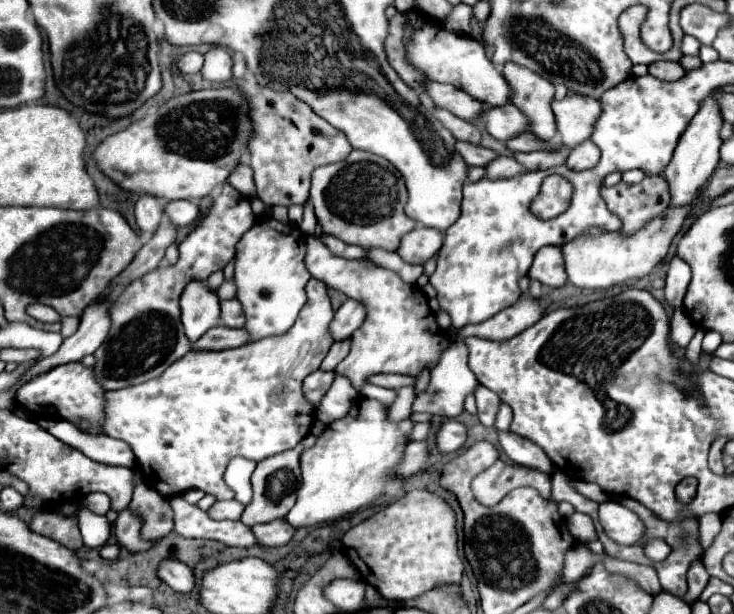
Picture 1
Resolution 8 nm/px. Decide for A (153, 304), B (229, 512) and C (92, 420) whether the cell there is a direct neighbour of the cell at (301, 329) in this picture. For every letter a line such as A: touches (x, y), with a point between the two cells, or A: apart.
A: touches (150, 378)
B: touches (225, 499)
C: touches (104, 412)

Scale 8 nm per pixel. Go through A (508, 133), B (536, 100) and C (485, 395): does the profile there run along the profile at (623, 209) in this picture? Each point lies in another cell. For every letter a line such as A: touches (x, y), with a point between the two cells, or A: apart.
A: apart
B: apart
C: apart

